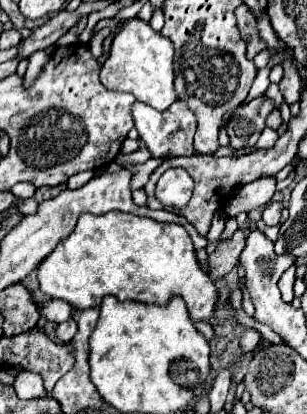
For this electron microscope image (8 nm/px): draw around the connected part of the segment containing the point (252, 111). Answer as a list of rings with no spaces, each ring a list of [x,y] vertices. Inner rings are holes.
[[[256,97],[250,103],[246,103],[228,123],[230,147],[240,149],[246,145],[254,145],[272,109],[274,109],[274,103],[272,99],[266,99],[266,97]]]

